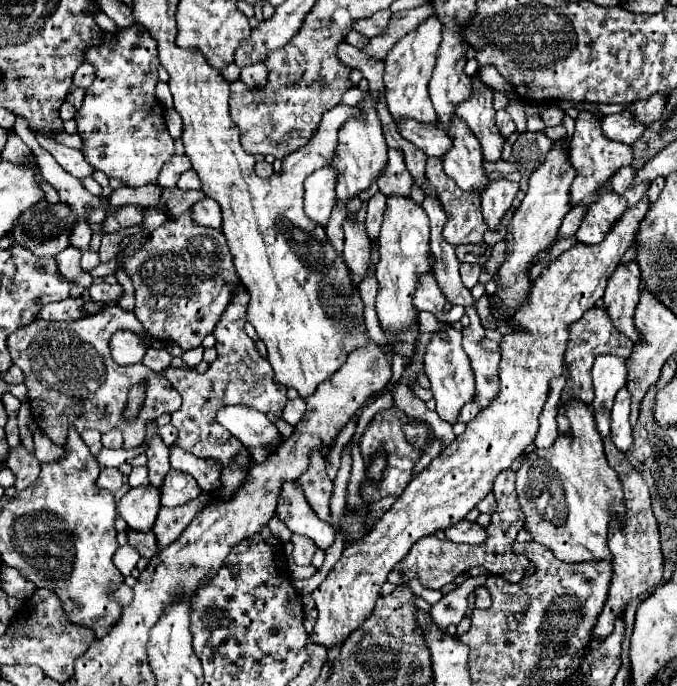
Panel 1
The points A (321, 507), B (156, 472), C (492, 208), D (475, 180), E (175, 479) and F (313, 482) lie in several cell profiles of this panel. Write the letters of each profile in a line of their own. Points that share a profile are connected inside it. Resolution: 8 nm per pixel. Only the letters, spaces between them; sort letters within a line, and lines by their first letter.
A F
B
C
D
E

